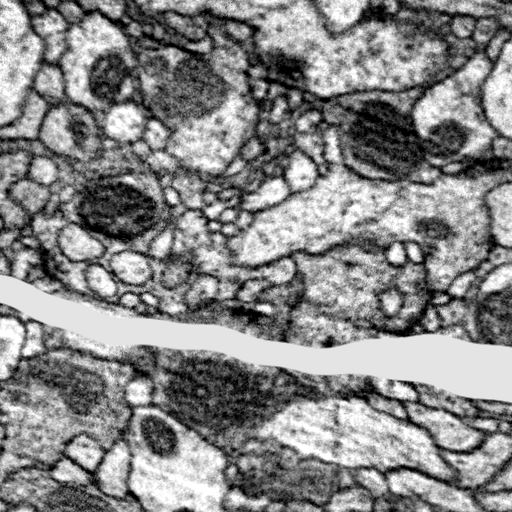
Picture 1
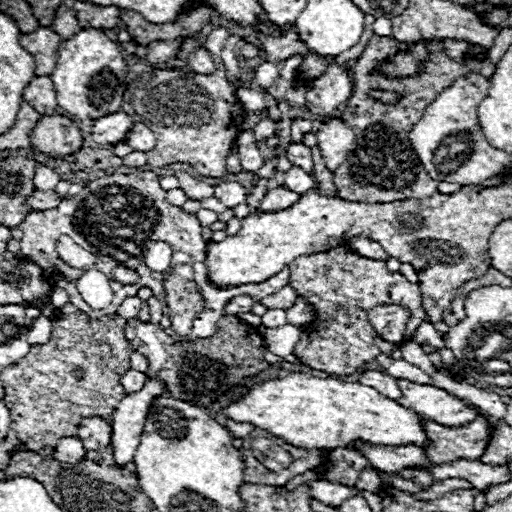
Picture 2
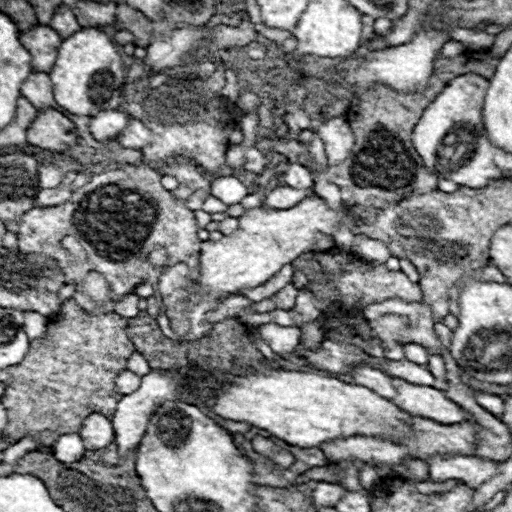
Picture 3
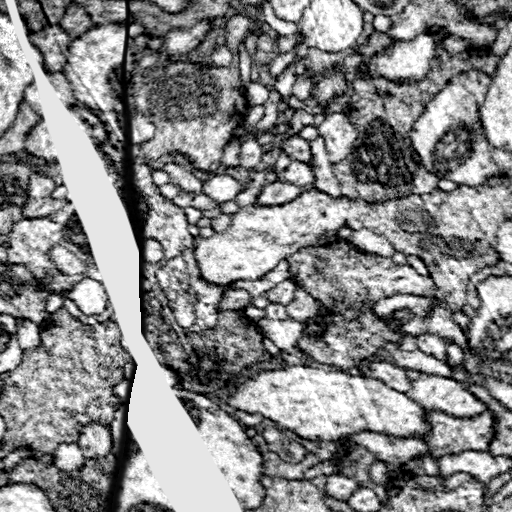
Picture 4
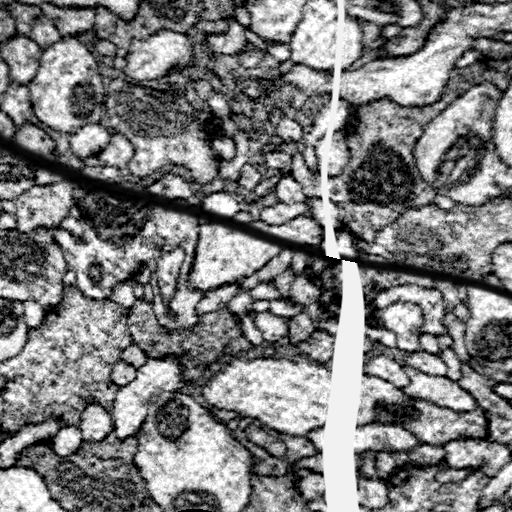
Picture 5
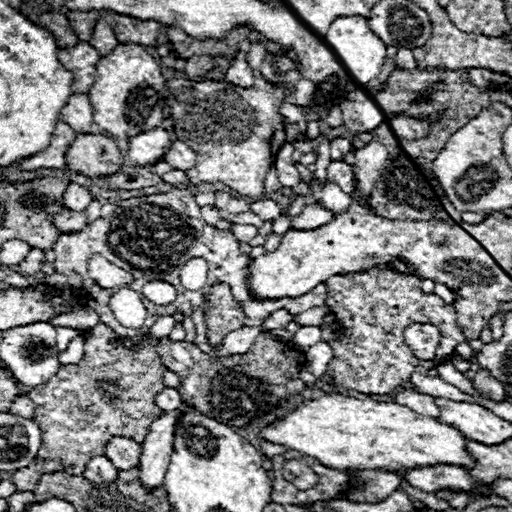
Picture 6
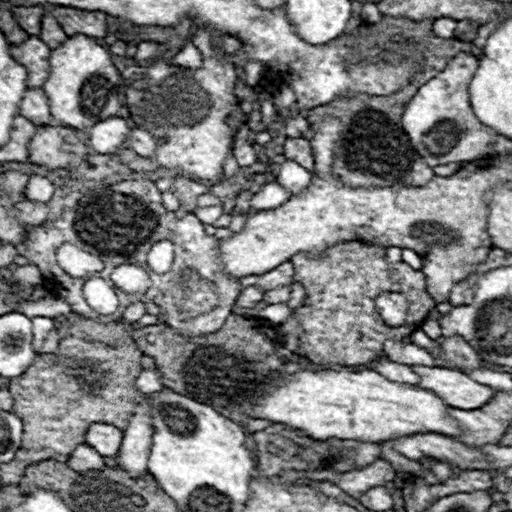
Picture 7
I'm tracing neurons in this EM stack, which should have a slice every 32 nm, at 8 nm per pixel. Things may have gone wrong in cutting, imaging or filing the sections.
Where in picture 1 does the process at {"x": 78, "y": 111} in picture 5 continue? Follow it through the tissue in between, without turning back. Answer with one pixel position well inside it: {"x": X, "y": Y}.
{"x": 98, "y": 70}

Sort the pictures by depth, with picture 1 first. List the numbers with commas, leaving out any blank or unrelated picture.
1, 7, 6, 2, 4, 3, 5

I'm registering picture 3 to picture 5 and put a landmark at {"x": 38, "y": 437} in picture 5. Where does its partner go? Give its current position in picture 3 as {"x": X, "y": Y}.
{"x": 40, "y": 443}

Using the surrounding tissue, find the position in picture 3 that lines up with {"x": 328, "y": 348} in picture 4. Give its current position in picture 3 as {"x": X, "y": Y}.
{"x": 325, "y": 354}

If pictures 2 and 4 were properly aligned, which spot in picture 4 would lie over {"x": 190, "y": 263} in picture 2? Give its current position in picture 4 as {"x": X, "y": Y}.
{"x": 183, "y": 258}

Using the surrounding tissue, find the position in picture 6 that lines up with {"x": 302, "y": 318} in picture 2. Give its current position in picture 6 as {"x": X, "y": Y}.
{"x": 337, "y": 335}

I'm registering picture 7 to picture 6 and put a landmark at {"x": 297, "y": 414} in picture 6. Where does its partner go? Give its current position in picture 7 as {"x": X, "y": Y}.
{"x": 275, "y": 389}

